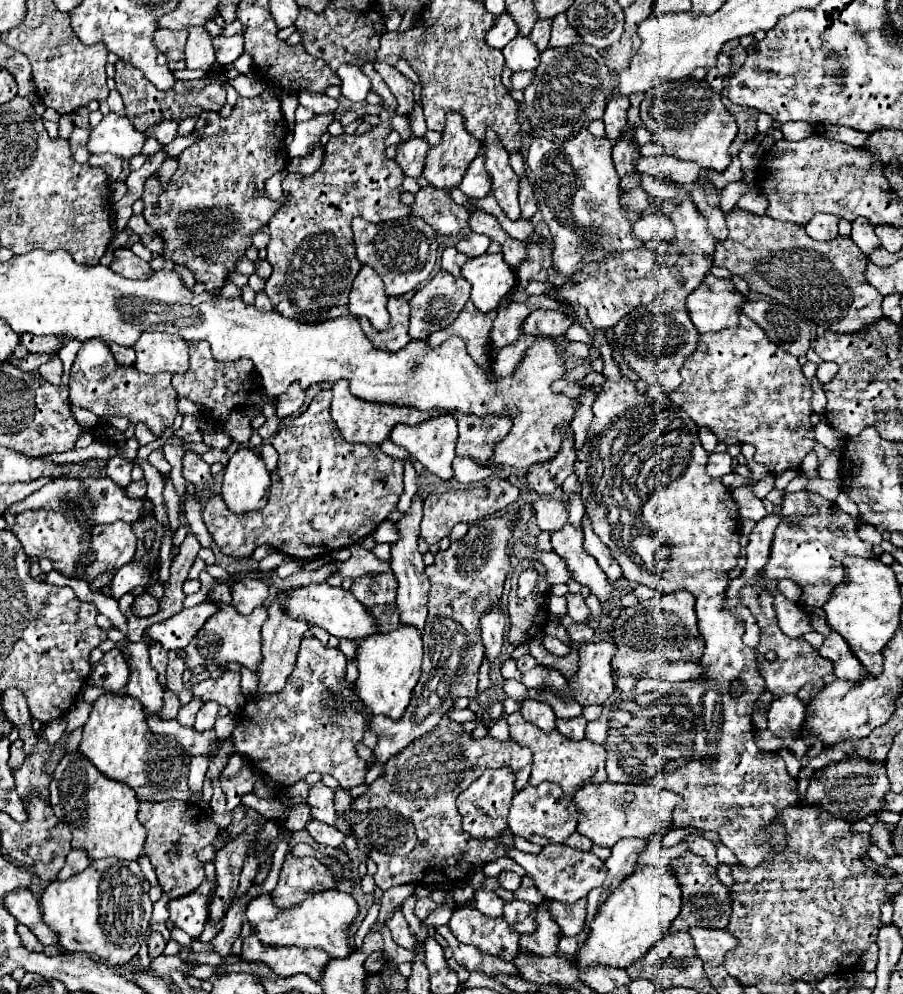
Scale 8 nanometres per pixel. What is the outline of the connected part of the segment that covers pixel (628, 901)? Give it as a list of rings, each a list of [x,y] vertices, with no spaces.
[[[642,866],[628,876],[610,896],[600,904],[594,920],[590,922],[588,938],[576,950],[576,958],[586,966],[628,968],[640,960],[652,944],[656,944],[670,928],[682,906],[680,884],[670,868]]]

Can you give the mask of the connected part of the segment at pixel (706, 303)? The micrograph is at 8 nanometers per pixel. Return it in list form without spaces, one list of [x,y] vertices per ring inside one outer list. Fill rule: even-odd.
[[[708,274],[700,288],[688,296],[686,306],[696,330],[704,334],[734,328],[740,320],[744,302],[748,300],[748,296],[742,296],[734,288],[732,280],[722,280]]]

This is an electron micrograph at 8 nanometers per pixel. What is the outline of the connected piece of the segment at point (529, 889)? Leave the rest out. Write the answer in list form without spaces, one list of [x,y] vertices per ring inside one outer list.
[[[524,876],[522,878],[522,886],[514,892],[514,898],[524,900],[524,902],[530,902],[530,904],[536,904],[536,906],[544,902],[544,896],[540,896],[540,890],[536,888],[536,884],[532,884],[532,878],[530,876]]]

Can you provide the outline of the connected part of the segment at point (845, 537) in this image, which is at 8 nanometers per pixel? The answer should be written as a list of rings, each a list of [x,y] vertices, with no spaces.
[[[802,490],[802,492],[786,494],[780,514],[790,516],[794,512],[806,512],[806,516],[802,518],[798,526],[780,524],[776,528],[772,554],[762,576],[768,580],[782,580],[782,578],[794,580],[804,590],[800,602],[812,608],[820,608],[828,602],[828,596],[832,596],[834,588],[844,584],[846,580],[844,564],[842,564],[844,558],[846,556],[874,556],[872,544],[860,540],[856,518],[852,520],[852,516],[844,514],[836,504],[824,500],[822,496],[814,492]]]

